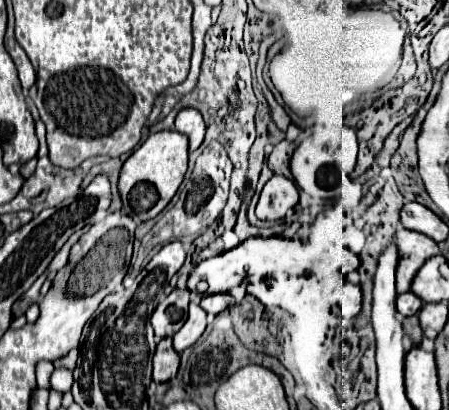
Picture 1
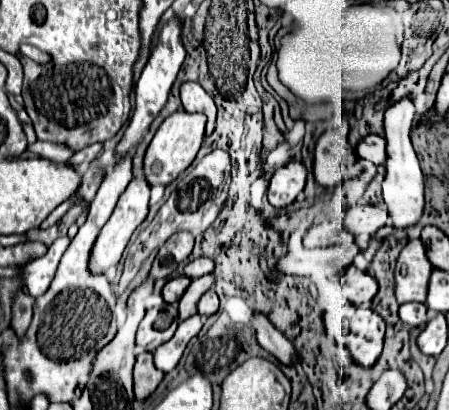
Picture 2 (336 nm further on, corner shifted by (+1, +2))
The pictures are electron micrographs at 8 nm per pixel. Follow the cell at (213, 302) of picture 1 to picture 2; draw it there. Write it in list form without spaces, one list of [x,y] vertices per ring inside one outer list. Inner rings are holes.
[[[210,289],[210,291],[206,291],[202,297],[200,297],[200,301],[198,301],[198,313],[200,315],[212,315],[212,313],[216,313],[218,311],[218,295]]]

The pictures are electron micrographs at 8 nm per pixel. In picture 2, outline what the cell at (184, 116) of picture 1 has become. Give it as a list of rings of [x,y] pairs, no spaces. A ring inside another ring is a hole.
[[[194,81],[182,83],[180,87],[180,99],[182,99],[182,107],[188,113],[204,113],[208,117],[206,123],[206,135],[210,135],[214,131],[214,121],[216,121],[216,105],[214,99]]]

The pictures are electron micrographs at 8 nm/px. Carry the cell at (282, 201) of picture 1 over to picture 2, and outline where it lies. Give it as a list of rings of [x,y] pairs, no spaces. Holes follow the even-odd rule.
[[[290,161],[288,165],[280,167],[268,187],[268,201],[272,207],[288,207],[296,201],[302,193],[306,183],[306,167],[298,161]]]

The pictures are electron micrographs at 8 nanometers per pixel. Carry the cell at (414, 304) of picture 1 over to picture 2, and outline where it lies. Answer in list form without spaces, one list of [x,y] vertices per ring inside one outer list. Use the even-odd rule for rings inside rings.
[[[424,303],[402,305],[400,307],[400,319],[410,327],[418,327],[418,325],[426,323],[426,305]]]

